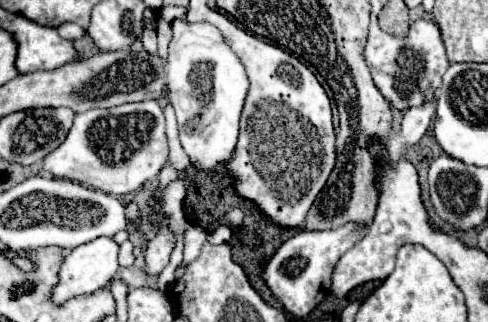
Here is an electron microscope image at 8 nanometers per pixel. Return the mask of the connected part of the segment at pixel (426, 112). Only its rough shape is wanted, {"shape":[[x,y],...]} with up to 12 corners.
{"shape":[[436,101],[404,113],[400,131],[388,141],[392,163],[420,143]]}

